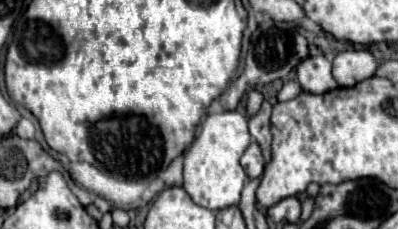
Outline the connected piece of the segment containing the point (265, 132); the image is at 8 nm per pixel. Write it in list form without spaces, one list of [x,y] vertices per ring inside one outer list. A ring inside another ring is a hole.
[[[262,102],[260,110],[256,116],[248,118],[248,126],[250,126],[250,134],[254,136],[254,140],[260,144],[264,158],[268,160],[268,152],[270,152],[270,142],[272,142],[272,132],[270,132],[270,102]]]

